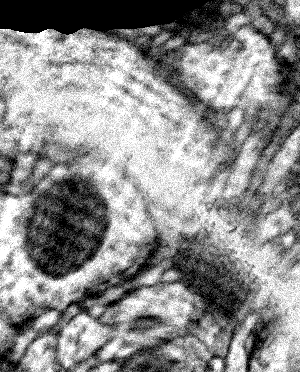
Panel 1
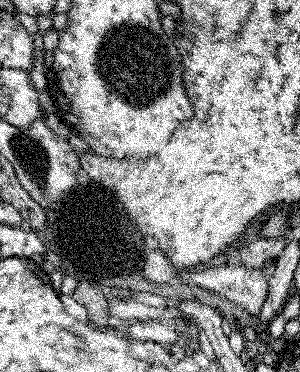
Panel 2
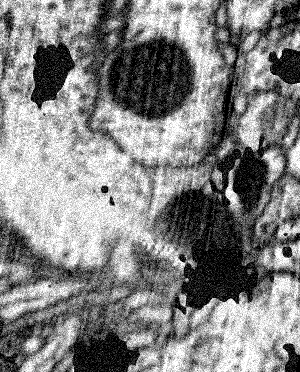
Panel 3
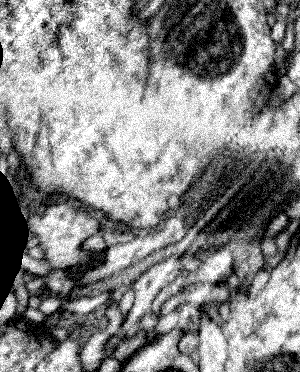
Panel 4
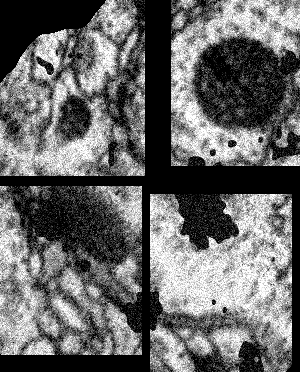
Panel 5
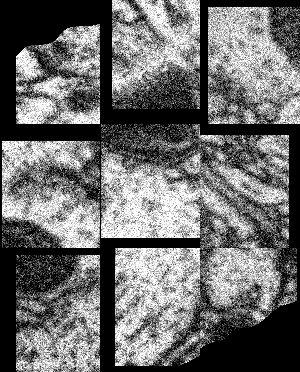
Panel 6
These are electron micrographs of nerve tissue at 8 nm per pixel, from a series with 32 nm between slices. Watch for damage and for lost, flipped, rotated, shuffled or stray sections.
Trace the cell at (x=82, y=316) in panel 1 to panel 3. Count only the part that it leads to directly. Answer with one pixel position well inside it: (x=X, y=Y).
(x=267, y=117)

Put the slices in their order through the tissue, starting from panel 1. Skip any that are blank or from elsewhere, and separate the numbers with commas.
1, 6, 4, 5, 2, 3

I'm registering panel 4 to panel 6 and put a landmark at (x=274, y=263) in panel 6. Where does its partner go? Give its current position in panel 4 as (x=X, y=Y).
(x=63, y=271)

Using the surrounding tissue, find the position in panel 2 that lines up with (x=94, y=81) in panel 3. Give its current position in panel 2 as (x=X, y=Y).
(x=183, y=66)

